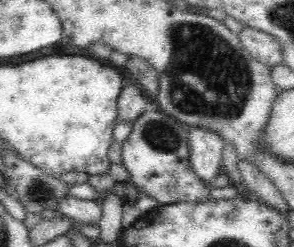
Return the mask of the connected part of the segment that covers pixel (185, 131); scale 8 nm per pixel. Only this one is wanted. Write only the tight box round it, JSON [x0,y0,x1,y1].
[122,105,212,204]

